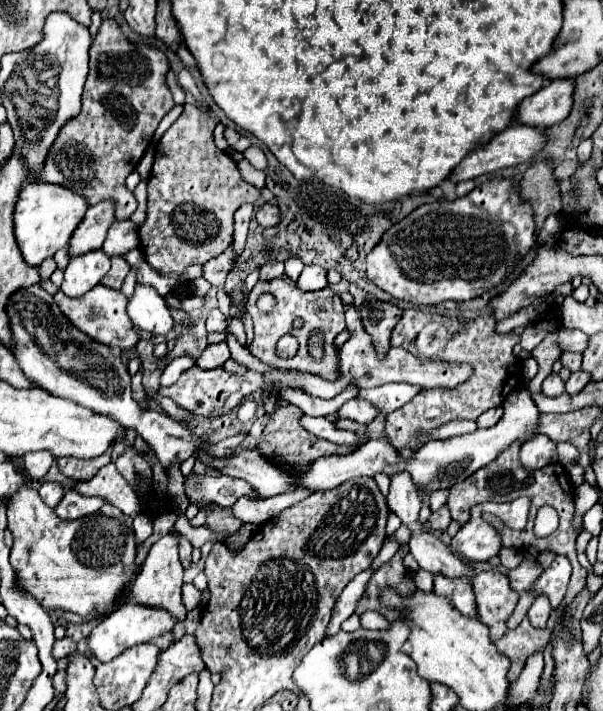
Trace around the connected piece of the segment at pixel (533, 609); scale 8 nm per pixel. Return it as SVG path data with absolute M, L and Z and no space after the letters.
M540 594L540 596L534 600L534 604L530 606L528 618L530 618L530 622L532 622L534 626L546 628L546 622L548 622L548 618L550 618L550 612L552 612L552 606L550 606L546 594Z

